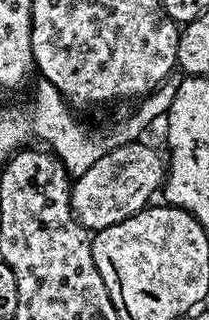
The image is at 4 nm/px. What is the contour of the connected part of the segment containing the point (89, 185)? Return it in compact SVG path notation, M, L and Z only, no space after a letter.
M134 141L125 143L123 146L116 147L109 153L99 157L87 169L86 173L79 175L70 186L69 200L71 201L73 215L77 217L81 224L90 232L96 233L104 228L110 228L111 225L118 224L123 220L129 219L135 213L142 211L150 204L153 193L162 188L164 177L167 170L164 158L149 145Z

